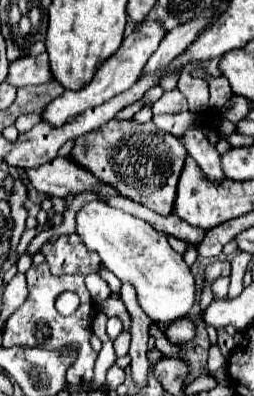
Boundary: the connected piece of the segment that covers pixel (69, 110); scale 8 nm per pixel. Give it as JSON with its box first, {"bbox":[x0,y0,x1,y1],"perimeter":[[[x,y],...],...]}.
{"bbox":[42,23,166,127],"perimeter":[[[142,23],[140,29],[136,29],[128,37],[124,37],[122,47],[94,73],[94,79],[90,83],[86,83],[78,91],[64,91],[60,97],[52,99],[46,105],[46,109],[42,111],[42,121],[50,123],[50,127],[62,127],[68,121],[68,117],[76,117],[82,111],[86,111],[90,107],[98,107],[98,105],[106,103],[108,99],[112,99],[114,95],[118,95],[122,91],[128,91],[138,81],[138,77],[142,73],[142,67],[146,65],[148,57],[158,49],[164,35],[166,33],[162,31],[162,27],[158,27],[158,23]]]}

